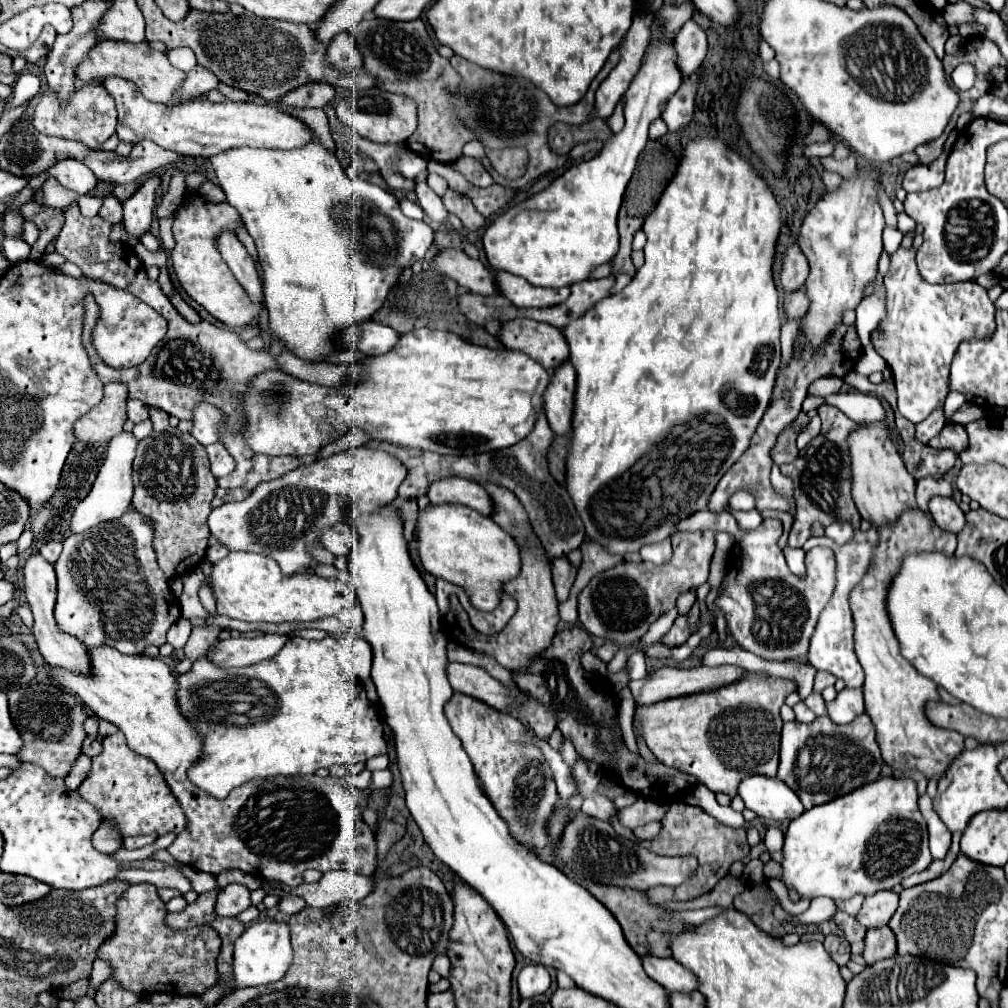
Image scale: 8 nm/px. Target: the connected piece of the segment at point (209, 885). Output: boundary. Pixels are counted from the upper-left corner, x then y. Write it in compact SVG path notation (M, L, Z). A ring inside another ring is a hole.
M183 865L183 867L177 867L177 869L191 879L193 891L197 891L197 893L205 893L205 891L211 891L211 889L219 889L215 877L209 875L209 873L203 873L203 871L199 871L199 869L191 867L191 865Z

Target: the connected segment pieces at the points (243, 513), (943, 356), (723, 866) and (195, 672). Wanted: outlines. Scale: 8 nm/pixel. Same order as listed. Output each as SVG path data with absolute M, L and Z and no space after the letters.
M371 447L349 449L343 453L319 459L307 467L299 467L281 479L261 483L253 491L253 495L249 495L245 501L223 503L221 507L211 511L209 529L211 529L211 535L215 535L219 539L219 543L229 547L231 551L261 553L261 555L275 559L285 575L301 573L301 571L305 571L307 565L313 563L313 559L305 551L305 547L317 543L317 533L323 527L331 527L335 523L345 521L345 511L349 509L351 501L355 505L359 505L361 511L375 511L379 505L391 503L397 497L397 489L403 483L405 475L407 475L407 471L405 471L403 463L397 457L393 457L381 449L371 449Z
M899 247L891 255L885 287L887 317L871 333L871 341L893 373L901 415L917 425L935 407L943 405L949 393L949 367L957 347L965 339L987 339L993 335L995 307L987 297L987 289L975 281L931 285L921 279L915 265L915 249Z
M673 803L667 811L667 815L661 821L661 831L657 839L640 841L639 844L657 855L693 855L697 857L699 865L693 873L693 879L689 883L681 883L679 887L655 887L647 895L653 903L671 903L671 901L691 901L703 893L709 893L729 871L733 861L741 861L749 855L747 845L747 833L745 829L733 829L721 825L717 819L707 815L701 807L689 805L689 803Z
M291 635L275 657L257 665L219 669L203 657L193 663L189 673L179 675L179 707L205 739L205 757L189 769L189 779L209 795L225 799L231 789L257 777L307 775L335 763L353 765L365 763L375 755L385 755L387 741L383 739L383 721L375 705L369 703L359 689L359 683L341 671L337 649L339 643L333 637L307 641Z

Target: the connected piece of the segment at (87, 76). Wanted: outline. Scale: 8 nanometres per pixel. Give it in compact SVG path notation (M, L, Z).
M101 41L95 43L87 57L75 67L75 77L83 83L93 83L93 81L105 81L109 77L121 77L129 79L137 85L137 89L145 95L145 99L153 103L165 103L173 99L173 91L181 85L185 73L177 71L171 67L169 59L165 53L159 53L151 49L145 41L143 43L125 43L125 41Z

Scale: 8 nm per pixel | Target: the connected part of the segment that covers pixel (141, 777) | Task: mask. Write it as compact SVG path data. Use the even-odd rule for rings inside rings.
M121 731L103 739L103 753L93 757L93 769L79 787L79 795L95 805L105 815L105 819L115 819L123 837L141 833L157 837L165 833L177 835L187 827L185 813L173 791L169 791L169 785L165 783L165 777L157 765L151 759L131 751Z

